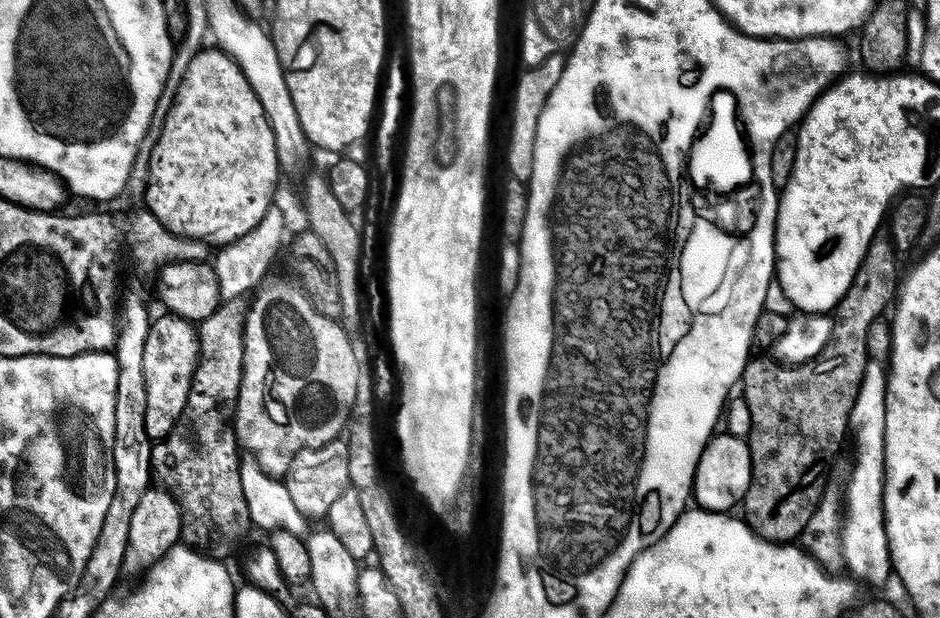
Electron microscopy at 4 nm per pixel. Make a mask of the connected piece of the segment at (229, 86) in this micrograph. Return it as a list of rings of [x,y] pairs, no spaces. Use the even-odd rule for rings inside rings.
[[[201,50],[190,59],[192,61],[189,62],[188,69],[184,72],[184,81],[181,82],[180,89],[176,92],[176,101],[173,102],[172,110],[164,122],[164,130],[160,136],[160,142],[152,152],[152,162],[150,161],[148,166],[148,188],[145,190],[143,199],[146,203],[148,202],[146,204],[147,211],[152,212],[154,218],[158,218],[158,222],[168,228],[174,235],[190,240],[207,242],[212,246],[214,244],[227,246],[232,245],[246,235],[255,233],[258,229],[256,227],[267,218],[268,211],[270,213],[273,211],[273,200],[277,185],[282,180],[282,169],[280,167],[278,150],[275,149],[275,127],[270,119],[270,112],[264,108],[259,96],[257,96],[247,80],[246,74],[232,57],[221,50],[213,51]]]

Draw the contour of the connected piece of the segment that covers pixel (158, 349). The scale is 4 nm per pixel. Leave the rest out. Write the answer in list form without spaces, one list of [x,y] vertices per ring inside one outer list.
[[[163,314],[151,321],[145,348],[145,382],[148,409],[145,430],[148,439],[159,442],[174,430],[192,393],[192,380],[200,365],[200,333],[189,321],[179,316]]]

